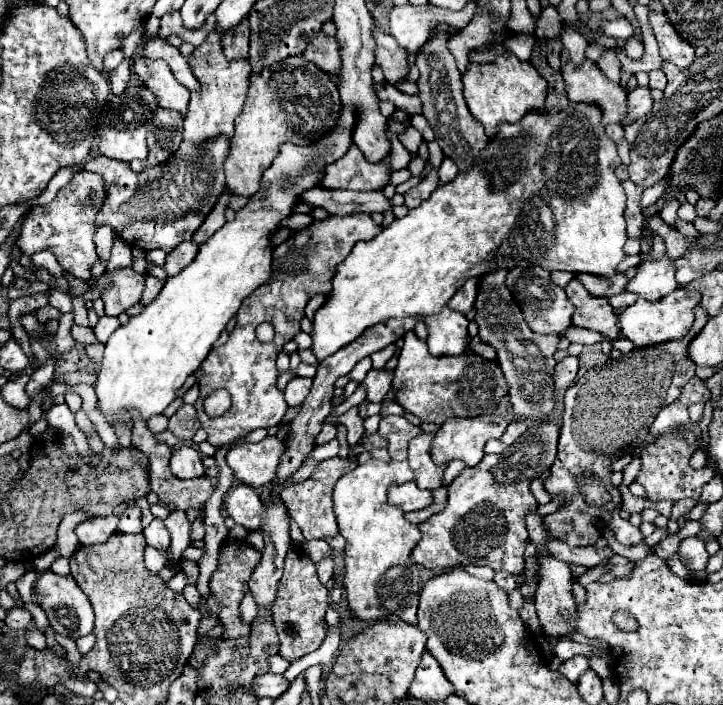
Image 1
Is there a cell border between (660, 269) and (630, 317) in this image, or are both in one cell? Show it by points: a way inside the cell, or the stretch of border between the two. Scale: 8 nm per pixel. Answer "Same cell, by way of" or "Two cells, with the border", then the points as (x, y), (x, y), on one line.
Two cells, with the border (639, 297), (647, 299), (648, 301), (661, 300), (661, 298), (668, 296), (671, 292), (674, 292), (678, 287)

